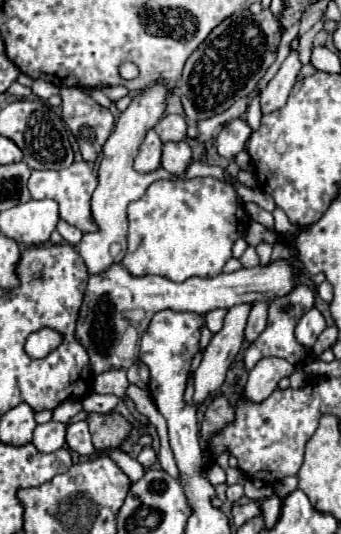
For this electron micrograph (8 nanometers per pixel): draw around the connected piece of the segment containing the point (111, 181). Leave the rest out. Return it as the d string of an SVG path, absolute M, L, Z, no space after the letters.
M154 84L150 88L146 88L144 92L140 92L132 104L128 106L126 112L122 112L122 116L116 122L114 132L110 134L110 138L104 144L104 152L102 152L102 162L98 168L98 186L92 194L92 202L90 202L90 210L92 210L92 222L96 224L94 232L86 232L78 244L78 254L82 256L88 274L102 274L106 272L112 264L118 264L122 260L122 256L126 254L126 228L128 228L128 218L126 218L126 208L130 202L138 200L144 196L146 188L154 182L154 180L188 180L194 176L214 176L214 178L222 178L224 182L234 182L236 184L236 192L240 194L240 198L244 202L256 202L260 208L272 212L276 208L272 196L260 192L260 190L250 190L246 186L240 186L234 178L228 178L224 174L222 166L208 166L202 162L194 162L186 176L176 176L166 172L163 168L155 170L151 173L142 174L134 170L134 158L138 154L138 148L146 136L146 132L150 128L154 128L158 124L158 120L162 118L166 108L166 86L164 84Z

